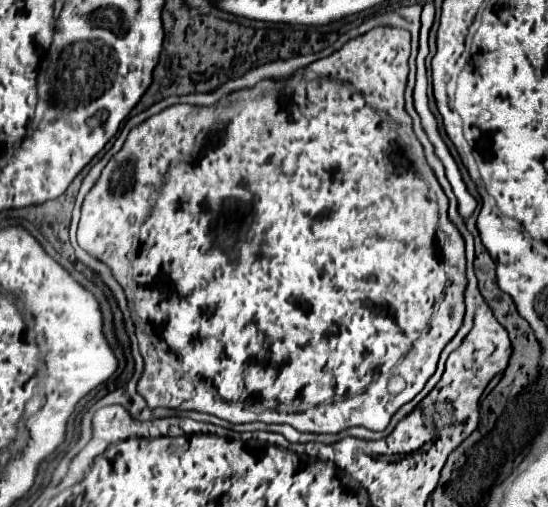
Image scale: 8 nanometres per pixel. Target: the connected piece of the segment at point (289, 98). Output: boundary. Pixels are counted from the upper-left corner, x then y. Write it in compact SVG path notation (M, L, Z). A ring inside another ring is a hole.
M375 27L369 33L355 37L351 41L347 41L339 51L335 51L333 55L319 59L315 63L311 63L307 67L307 71L303 69L297 77L285 81L285 83L275 83L275 81L261 81L251 89L241 89L231 93L229 97L221 99L217 105L213 107L191 107L191 105L173 105L167 107L165 111L149 117L147 121L143 121L141 125L133 127L125 145L121 147L121 151L117 155L111 157L111 161L107 163L107 167L103 169L99 181L93 185L93 189L87 193L83 207L81 207L81 221L79 221L79 231L77 231L77 241L79 245L89 251L91 255L95 255L97 259L101 259L103 263L107 263L117 281L123 285L125 293L127 293L127 301L131 305L133 311L133 319L135 319L135 327L137 327L137 339L139 339L139 349L141 355L145 359L145 371L141 381L137 383L137 391L145 397L147 405L151 409L157 407L165 407L165 409L179 409L179 411L201 411L201 413L211 413L217 415L221 419L227 419L231 423L253 423L253 421L261 421L261 423L287 423L291 427L295 427L301 433L341 433L349 427L365 427L371 431L383 431L389 425L389 419L395 415L395 411L411 401L427 383L427 379L435 373L437 369L437 361L439 355L443 351L443 347L455 337L455 333L459 331L459 327L463 325L463 315L465 315L465 289L467 289L467 277L465 277L465 241L461 237L461 233L457 231L457 227L447 219L447 197L441 189L441 185L437 183L433 171L429 169L425 155L423 155L423 147L417 141L417 137L413 135L411 129L411 117L405 113L405 103L403 103L403 91L405 91L405 83L407 83L407 59L409 59L409 47L411 47L411 35L407 29L401 27ZM315 79L317 81L317 95L323 95L323 99L317 101L307 101L305 99L305 87L307 81ZM323 83L341 83L345 87L351 87L355 93L359 93L361 97L353 97L353 93L327 93L321 91ZM151 201L165 201L165 207L157 207ZM171 219L179 219L179 239L173 239L173 221ZM393 375L399 375L405 379L405 389L399 393L391 393L387 389L389 381Z

